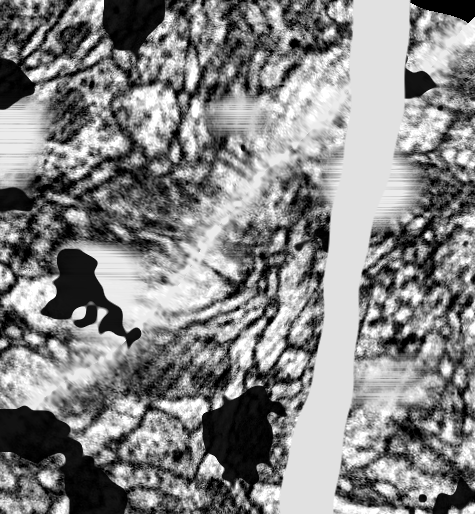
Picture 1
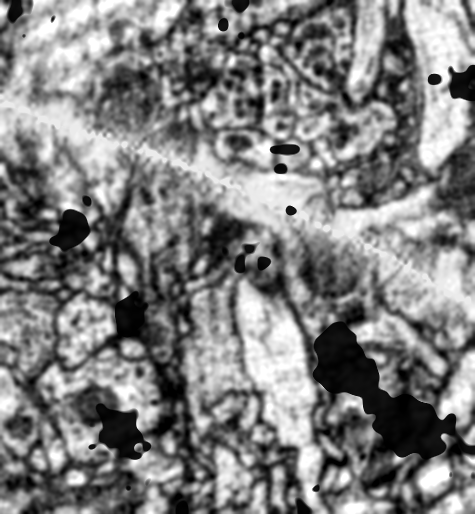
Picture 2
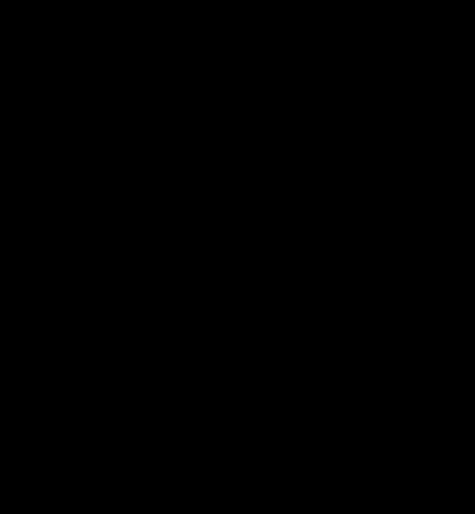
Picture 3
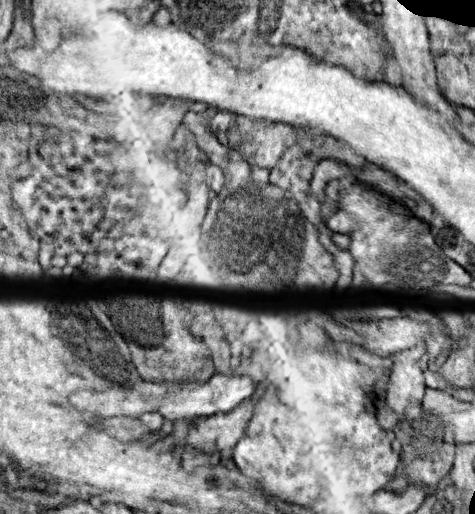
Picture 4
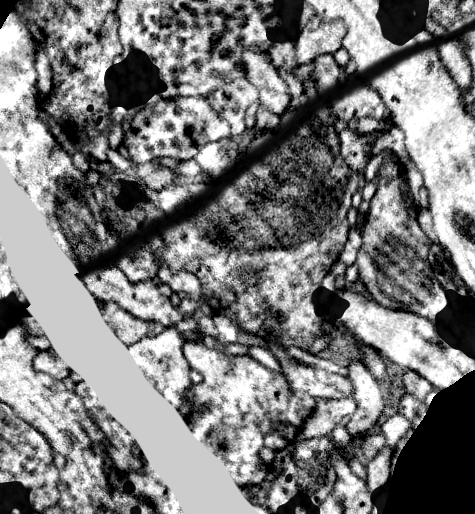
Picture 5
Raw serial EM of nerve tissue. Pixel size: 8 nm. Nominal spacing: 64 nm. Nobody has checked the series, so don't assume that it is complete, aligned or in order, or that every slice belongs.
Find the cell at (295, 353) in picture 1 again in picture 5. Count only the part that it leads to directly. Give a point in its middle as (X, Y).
(216, 158)

